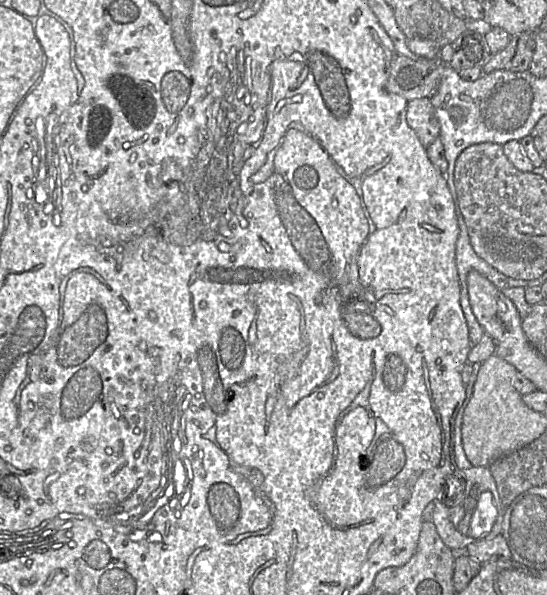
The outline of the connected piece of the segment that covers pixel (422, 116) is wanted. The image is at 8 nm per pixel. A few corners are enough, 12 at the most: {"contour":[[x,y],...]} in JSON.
{"contour":[[429,98],[408,101],[406,119],[425,148],[440,136]]}

